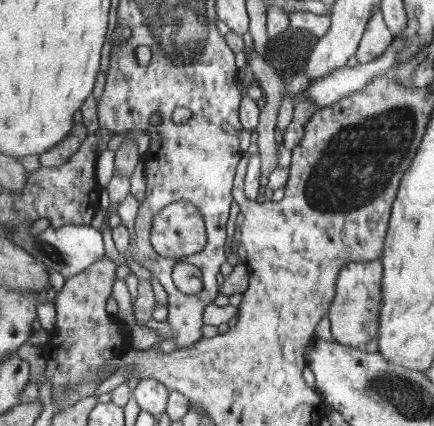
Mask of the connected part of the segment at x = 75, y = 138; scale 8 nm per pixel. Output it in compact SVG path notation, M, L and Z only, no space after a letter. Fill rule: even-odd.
M83 123L75 124L73 131L63 142L53 146L49 152L39 156L42 166L60 167L67 164L73 155L80 150L81 145L88 138L88 129Z

